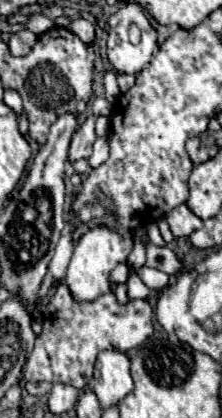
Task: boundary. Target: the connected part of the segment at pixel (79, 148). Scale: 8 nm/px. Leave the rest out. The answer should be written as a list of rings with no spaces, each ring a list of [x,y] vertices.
[[[89,115],[87,121],[75,131],[71,145],[69,145],[69,163],[75,163],[79,159],[89,159],[95,143],[95,117]]]

